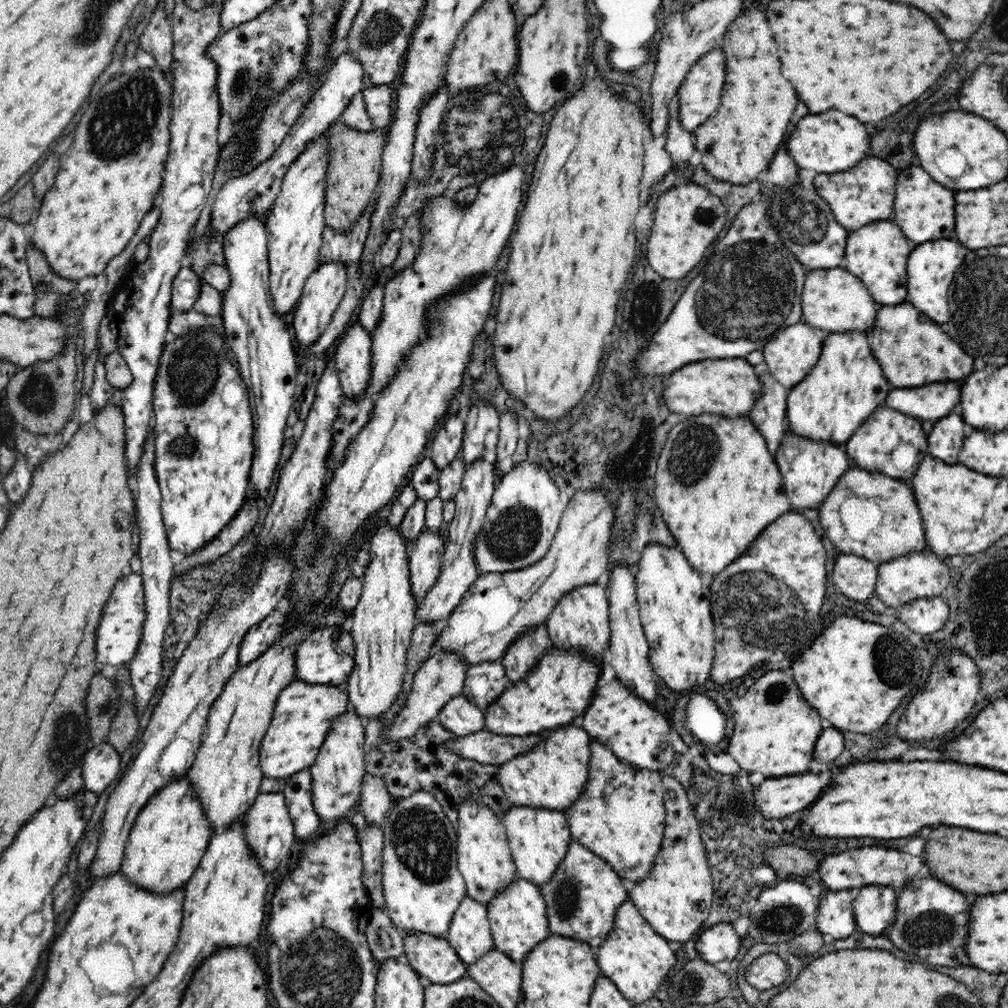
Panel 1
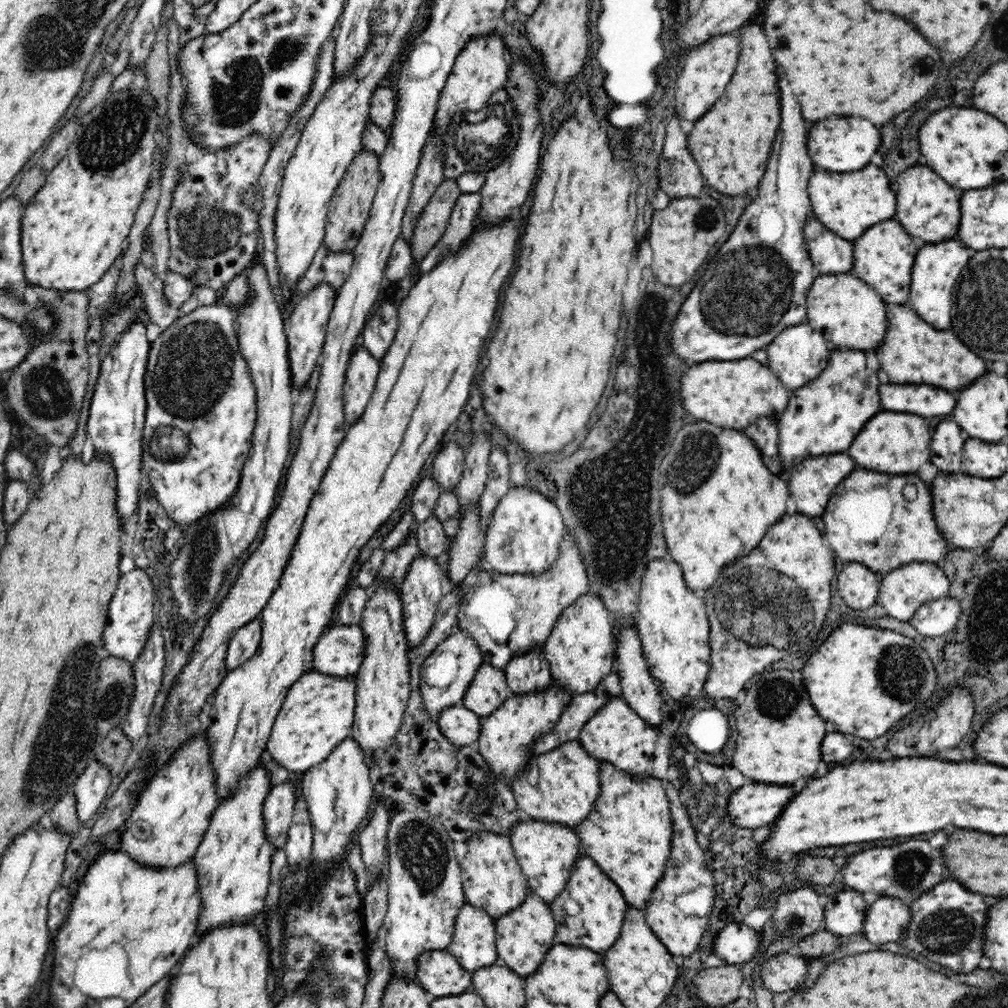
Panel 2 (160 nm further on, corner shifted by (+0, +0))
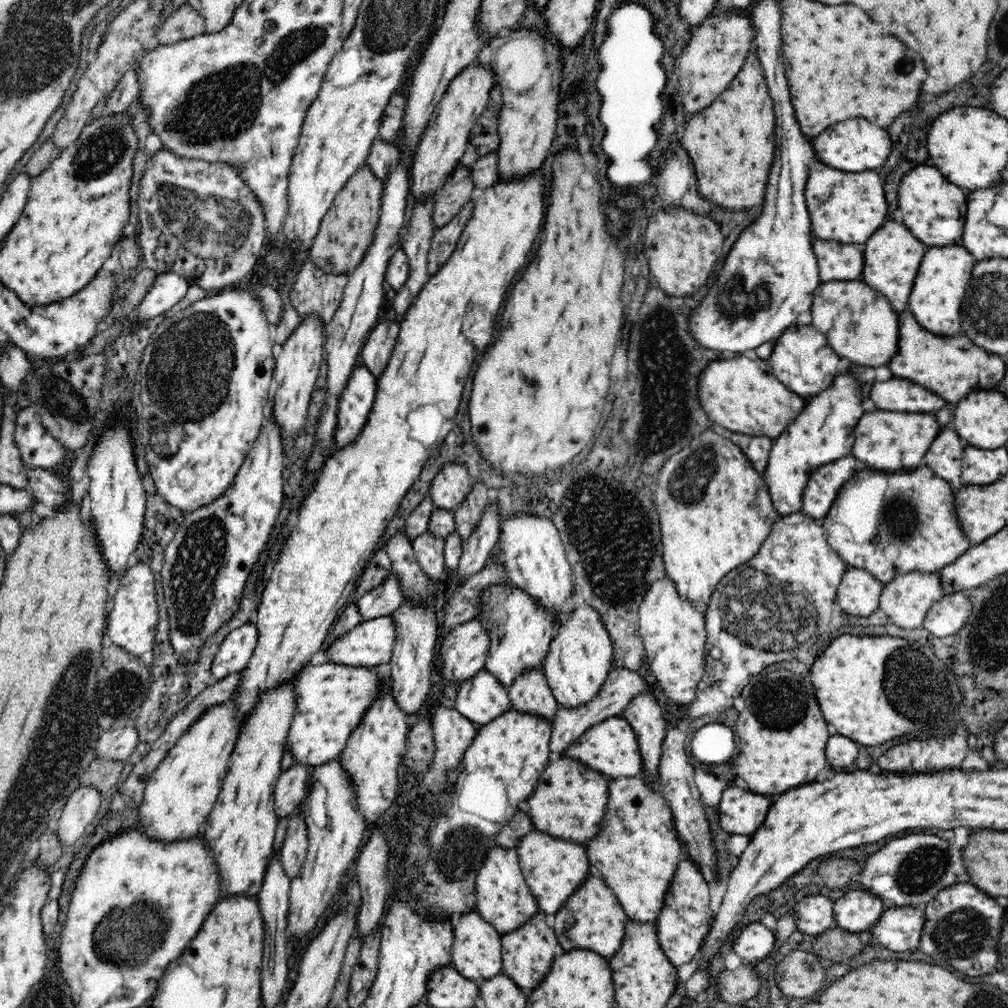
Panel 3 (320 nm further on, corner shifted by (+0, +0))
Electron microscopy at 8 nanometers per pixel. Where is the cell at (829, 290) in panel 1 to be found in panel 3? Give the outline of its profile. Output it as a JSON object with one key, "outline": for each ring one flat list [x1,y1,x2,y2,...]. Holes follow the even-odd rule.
{"outline":[[862,280,830,281,817,286,812,296,811,315,812,325,825,334,833,350,843,361,850,361,850,365,886,366,898,350,898,314,882,294]]}

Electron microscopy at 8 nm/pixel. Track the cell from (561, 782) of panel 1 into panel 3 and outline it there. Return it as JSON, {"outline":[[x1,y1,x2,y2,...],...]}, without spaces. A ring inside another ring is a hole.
{"outline":[[560,753,553,754,546,768,542,770,534,792,526,801,535,830,585,847,592,838,596,838,602,826,608,798,607,777]]}

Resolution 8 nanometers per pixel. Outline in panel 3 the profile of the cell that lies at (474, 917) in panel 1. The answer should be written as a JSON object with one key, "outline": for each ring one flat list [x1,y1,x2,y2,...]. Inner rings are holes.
{"outline":[[477,910,464,912,456,917,453,931,451,965,458,971,458,974,479,983,503,972,501,934,498,934,498,931,485,921]]}

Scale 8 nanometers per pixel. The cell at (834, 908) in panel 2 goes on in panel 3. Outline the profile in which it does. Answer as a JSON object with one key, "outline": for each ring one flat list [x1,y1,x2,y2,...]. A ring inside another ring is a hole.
{"outline":[[850,890,834,902,835,924,851,933,870,931,884,910,883,900,874,893]]}

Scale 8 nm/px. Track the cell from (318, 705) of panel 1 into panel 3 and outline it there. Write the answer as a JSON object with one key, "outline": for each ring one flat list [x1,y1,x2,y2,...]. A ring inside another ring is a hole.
{"outline":[[336,663,306,665,295,682,296,706,285,748,289,748,296,763,311,768,337,758,346,748,349,734,364,718,366,710,383,694,383,676,375,667,348,666]]}

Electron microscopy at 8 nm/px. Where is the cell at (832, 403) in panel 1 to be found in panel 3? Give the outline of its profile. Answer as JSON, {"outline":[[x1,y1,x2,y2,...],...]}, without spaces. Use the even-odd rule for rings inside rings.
{"outline":[[842,367,826,390,805,398,802,412,774,440,762,475,773,507,781,517,800,512,802,492,814,470,851,454,855,440,854,426,864,414,860,389,850,369]]}

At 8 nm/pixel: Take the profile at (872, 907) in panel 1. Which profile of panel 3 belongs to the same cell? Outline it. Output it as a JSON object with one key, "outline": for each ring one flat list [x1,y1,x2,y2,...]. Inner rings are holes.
{"outline":[[921,906,886,908,870,929,871,942,892,952,916,950,924,930,924,920,924,908]]}

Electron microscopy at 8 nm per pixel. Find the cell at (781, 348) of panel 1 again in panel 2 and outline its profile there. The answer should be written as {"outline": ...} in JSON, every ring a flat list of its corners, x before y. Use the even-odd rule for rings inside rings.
{"outline":[[808,322,790,326,764,349,768,357,767,365,791,391,802,388,806,383,818,378,818,374,828,366,832,346,819,330,814,330]]}

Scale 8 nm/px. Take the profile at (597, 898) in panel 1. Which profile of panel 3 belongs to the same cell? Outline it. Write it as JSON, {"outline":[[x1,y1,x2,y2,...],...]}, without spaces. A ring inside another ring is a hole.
{"outline":[[591,870,582,886,569,896,564,906,551,917,550,921,557,941,565,951,593,950,596,954,609,959,618,952,622,944,629,918,613,890,606,886,600,874]]}

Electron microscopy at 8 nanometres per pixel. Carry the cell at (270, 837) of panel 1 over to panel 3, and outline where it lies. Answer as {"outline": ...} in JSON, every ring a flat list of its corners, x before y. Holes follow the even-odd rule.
{"outline":[[295,763,279,776,274,790,274,813,280,820,294,814,305,801,311,767]]}

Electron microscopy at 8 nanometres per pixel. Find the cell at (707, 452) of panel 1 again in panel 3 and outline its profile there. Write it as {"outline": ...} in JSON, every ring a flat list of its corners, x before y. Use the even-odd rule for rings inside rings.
{"outline":[[704,432,690,446,666,460,656,490,656,506,661,528,662,559,667,578,674,581,678,594,690,602,708,604,717,584,737,566,758,554,772,524,781,516,774,510,762,473,756,472,742,450,725,432]]}

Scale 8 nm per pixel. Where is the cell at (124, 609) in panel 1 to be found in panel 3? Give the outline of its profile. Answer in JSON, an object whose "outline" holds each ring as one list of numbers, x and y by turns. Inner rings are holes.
{"outline":[[138,562,121,578,118,592,114,595,114,608,108,615,107,634,115,645,136,657,148,657,154,644,158,626,158,606,155,577,144,562]]}

